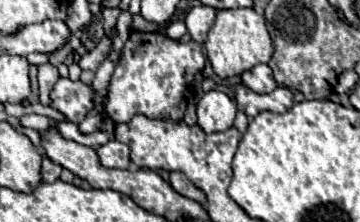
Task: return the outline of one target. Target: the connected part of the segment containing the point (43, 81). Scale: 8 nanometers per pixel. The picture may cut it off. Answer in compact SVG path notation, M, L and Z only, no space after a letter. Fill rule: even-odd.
M44 63L38 67L38 85L40 85L40 103L46 105L46 93L50 93L50 85L58 81L58 69L52 63Z

